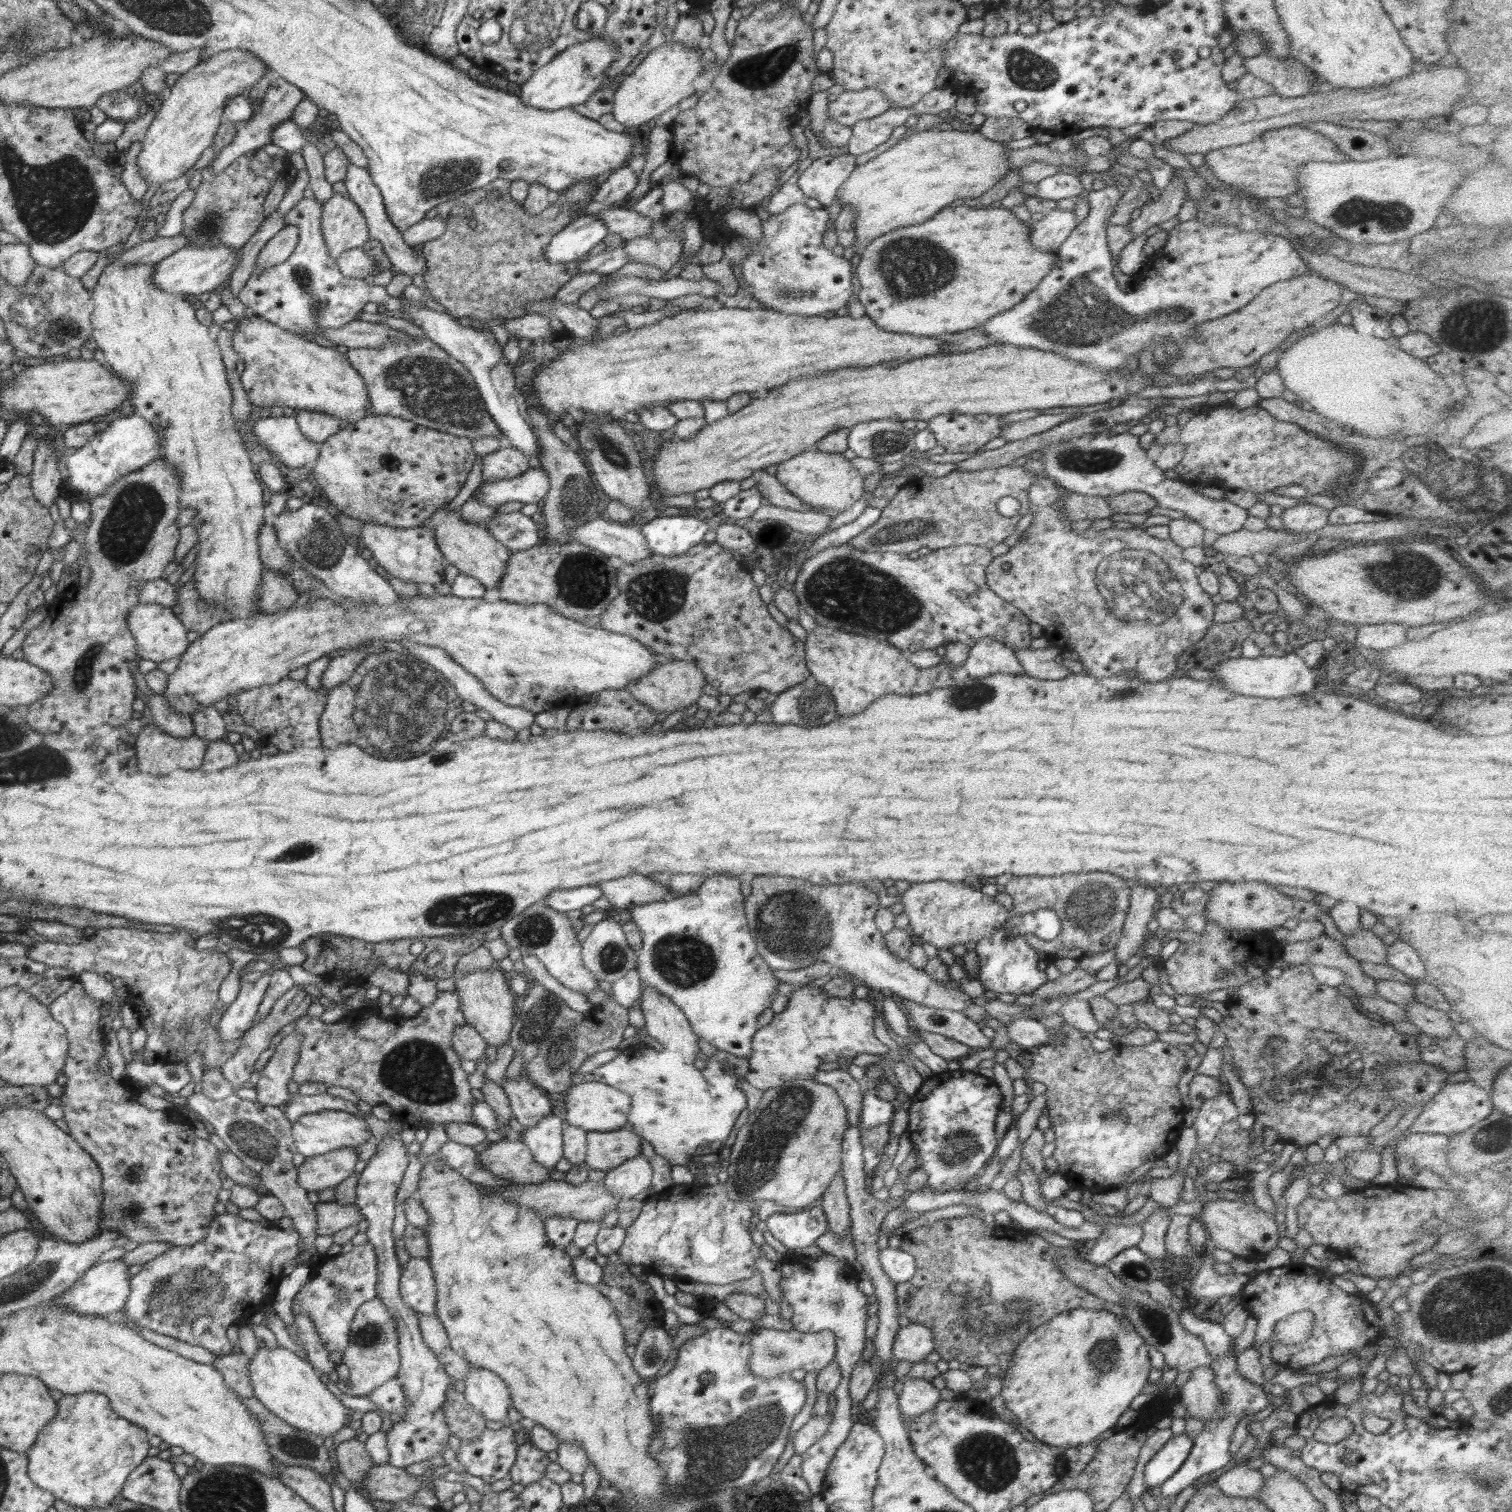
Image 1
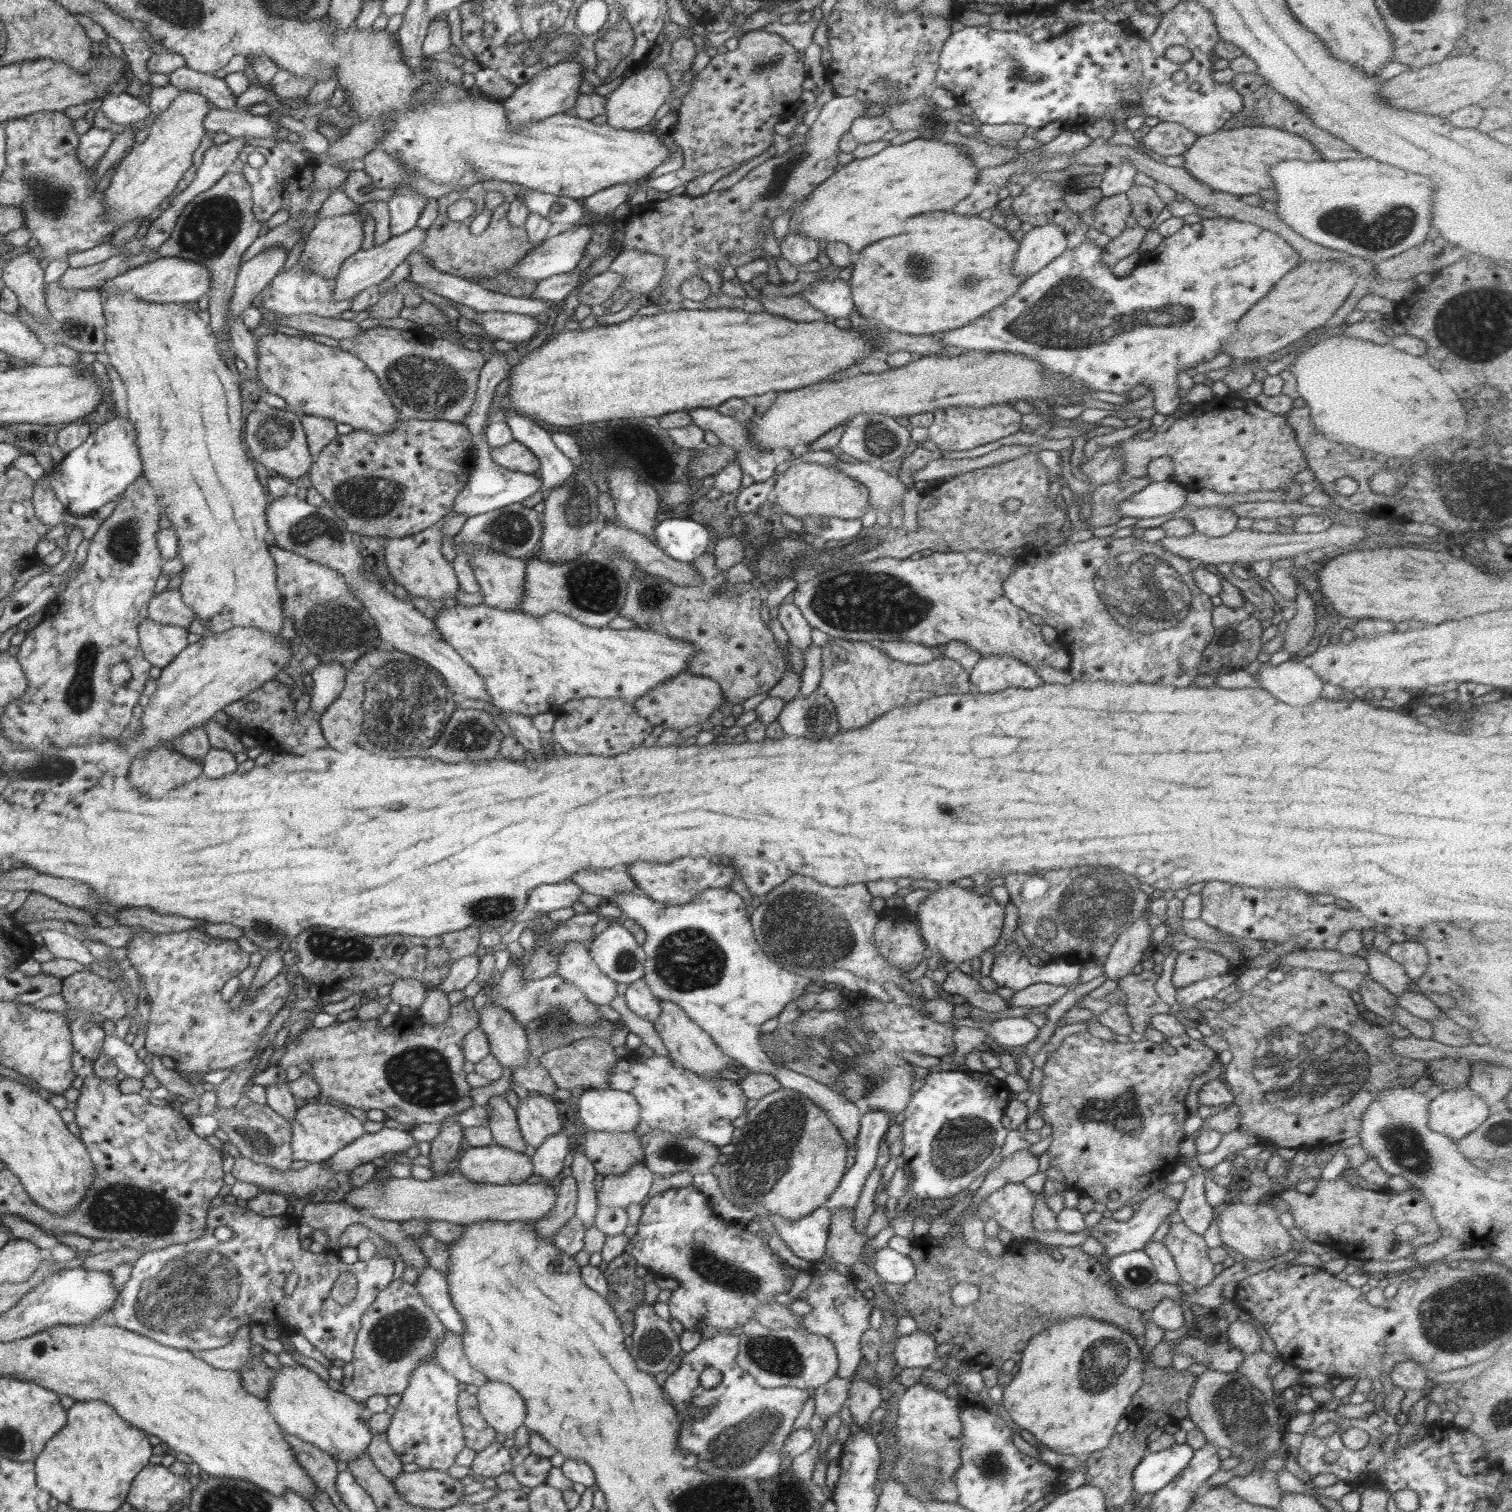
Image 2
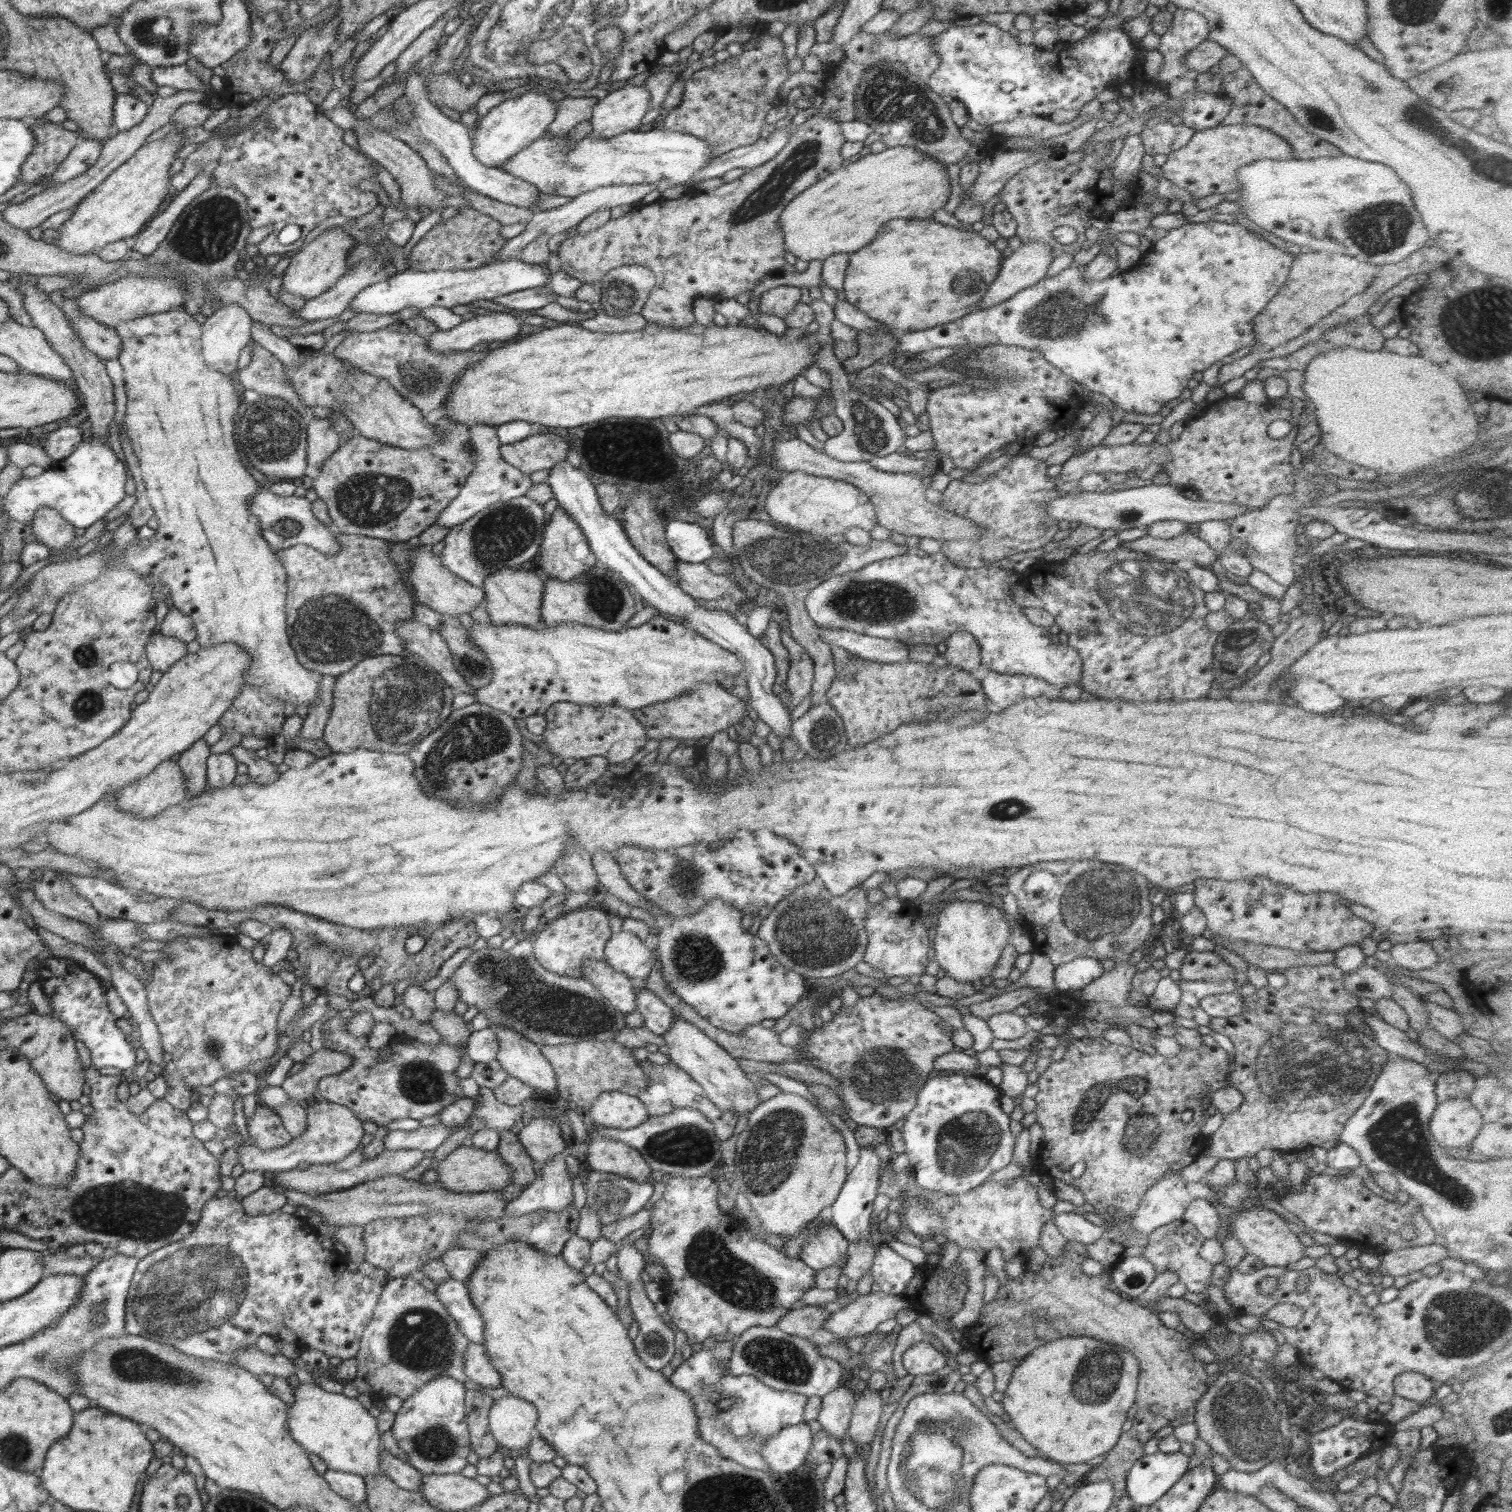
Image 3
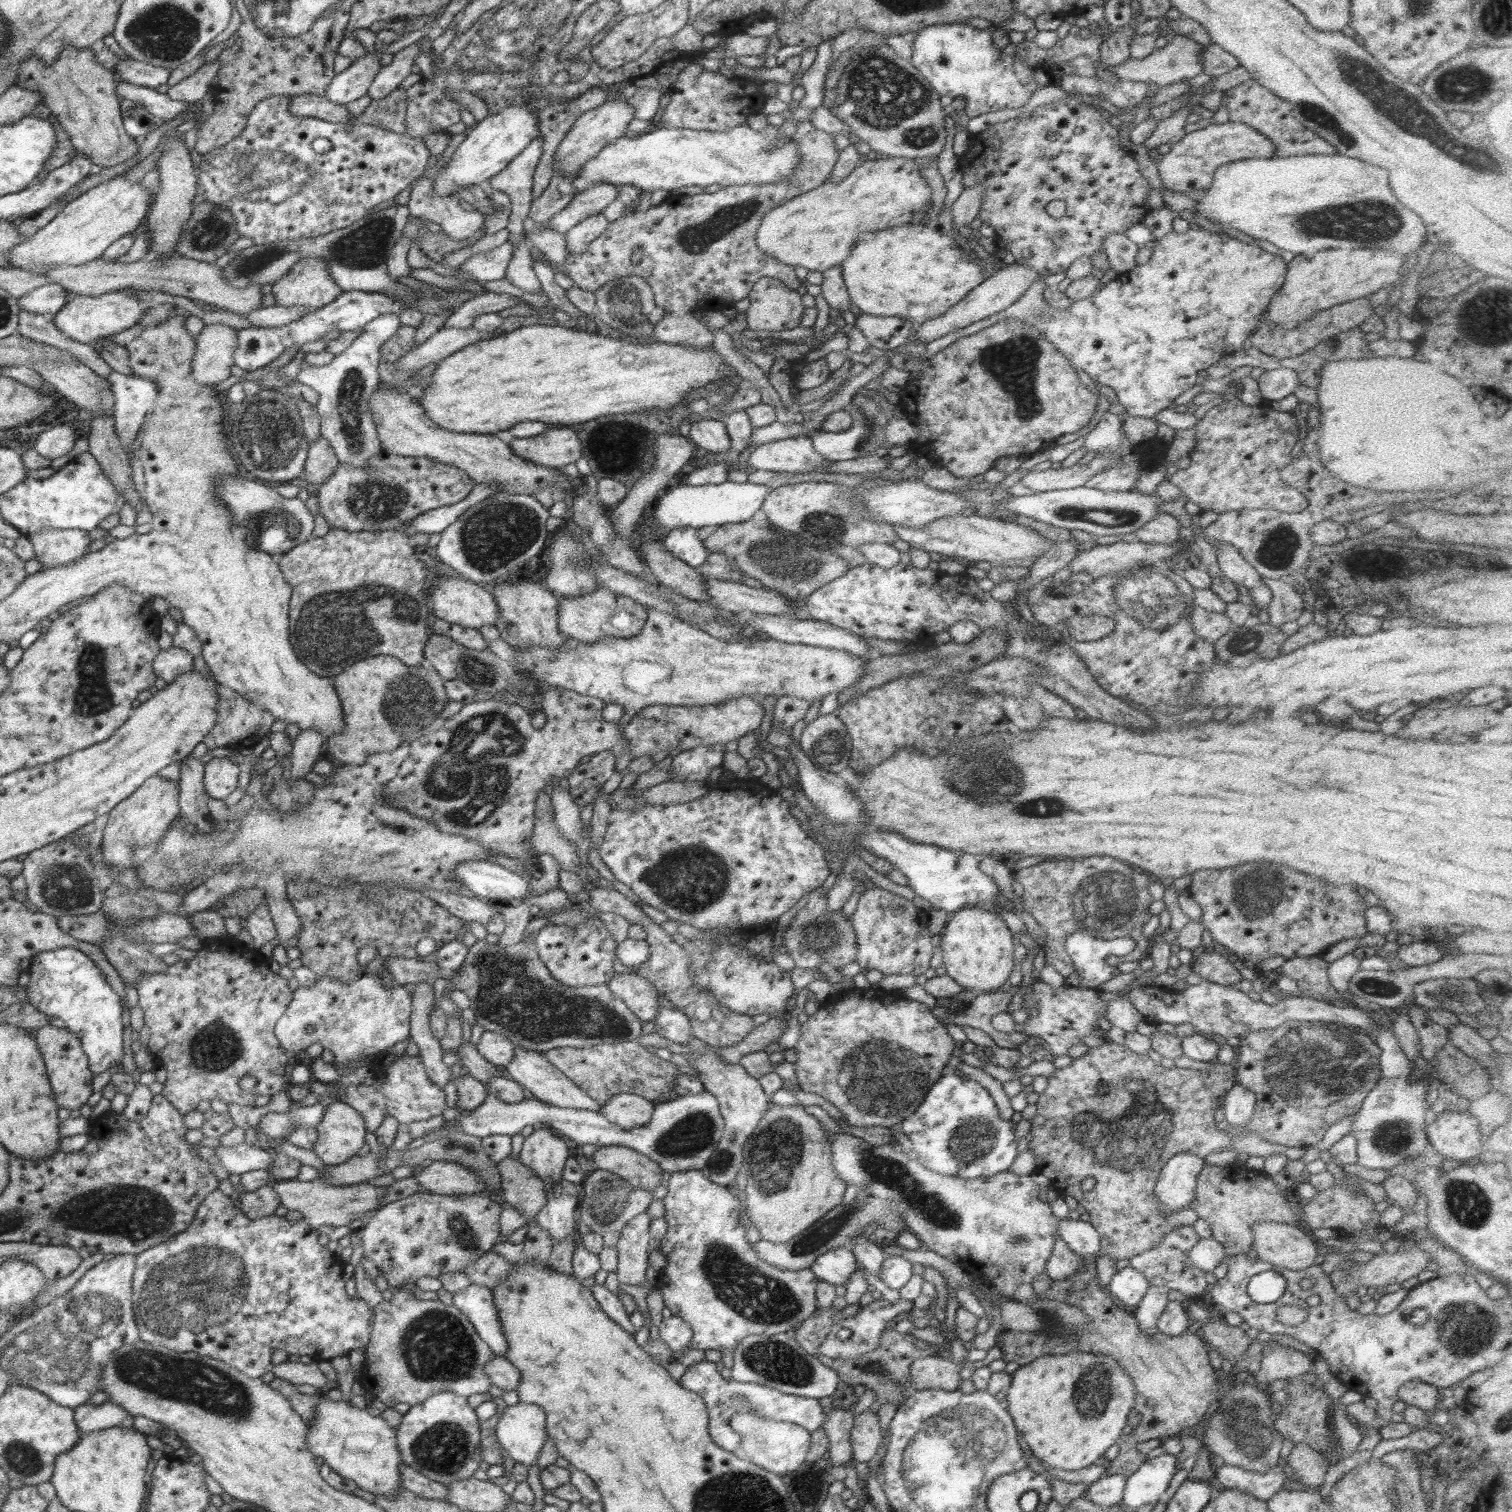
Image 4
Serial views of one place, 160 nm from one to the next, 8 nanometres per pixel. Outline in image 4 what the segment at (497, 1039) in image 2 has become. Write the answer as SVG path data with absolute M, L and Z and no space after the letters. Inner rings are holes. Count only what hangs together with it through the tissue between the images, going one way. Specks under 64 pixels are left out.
M515 1045L514 1056L505 1066L505 1076L521 1084L529 1097L560 1108L591 1110L599 1112L601 1105L590 1098L573 1080L560 1072L543 1053L531 1051Z

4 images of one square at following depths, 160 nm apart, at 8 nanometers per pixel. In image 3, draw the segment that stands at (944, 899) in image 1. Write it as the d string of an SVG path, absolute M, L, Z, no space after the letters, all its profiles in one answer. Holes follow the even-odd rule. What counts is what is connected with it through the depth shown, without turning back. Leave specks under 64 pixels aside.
M956 901L942 906L935 916L935 927L931 929L935 960L946 972L958 982L971 983L974 980L990 980L990 974L998 963L1004 948L1009 944L1011 931L1007 920L1000 909L993 904L984 904L981 901Z

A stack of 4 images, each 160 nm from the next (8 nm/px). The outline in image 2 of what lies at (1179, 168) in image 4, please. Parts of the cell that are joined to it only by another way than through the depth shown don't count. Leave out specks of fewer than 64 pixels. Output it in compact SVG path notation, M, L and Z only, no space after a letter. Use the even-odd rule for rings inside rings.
M1248 125L1222 128L1212 134L1199 136L1184 153L1184 168L1204 186L1212 190L1241 195L1256 195L1261 190L1274 189L1270 167L1280 161L1322 160L1314 145L1299 134L1271 126Z

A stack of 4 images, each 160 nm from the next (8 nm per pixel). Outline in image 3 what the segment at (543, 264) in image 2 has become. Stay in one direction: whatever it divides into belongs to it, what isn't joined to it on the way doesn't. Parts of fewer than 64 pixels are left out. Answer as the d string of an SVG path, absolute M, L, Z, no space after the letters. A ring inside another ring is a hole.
M512 259L500 264L483 265L473 270L412 271L408 269L387 280L372 283L363 288L350 303L355 314L360 313L397 313L407 306L430 308L445 306L451 309L458 304L468 304L475 300L493 300L494 298L519 290L548 285L553 272L544 266L532 266L522 260Z

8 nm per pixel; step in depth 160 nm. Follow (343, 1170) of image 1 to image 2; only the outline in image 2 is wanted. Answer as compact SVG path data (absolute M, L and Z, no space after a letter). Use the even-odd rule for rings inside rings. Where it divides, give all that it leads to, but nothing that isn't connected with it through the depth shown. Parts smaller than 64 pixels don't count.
M383 1127L376 1133L364 1133L324 1163L338 1172L338 1170L352 1170L358 1166L380 1158L386 1153L406 1152L408 1148L416 1148L417 1142L410 1130L399 1130Z

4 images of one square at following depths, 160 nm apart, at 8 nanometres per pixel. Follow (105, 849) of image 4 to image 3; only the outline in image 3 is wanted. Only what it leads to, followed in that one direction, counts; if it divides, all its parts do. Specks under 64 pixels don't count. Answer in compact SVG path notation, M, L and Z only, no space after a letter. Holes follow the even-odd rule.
M168 759L167 761L162 761L154 770L151 770L148 776L123 786L117 792L117 796L115 805L120 812L122 810L134 812L140 818L148 818L148 814L150 814L150 818L152 818L152 816L156 816L158 812L166 810L172 804L182 804L184 800L188 799L188 792L179 764L176 761Z

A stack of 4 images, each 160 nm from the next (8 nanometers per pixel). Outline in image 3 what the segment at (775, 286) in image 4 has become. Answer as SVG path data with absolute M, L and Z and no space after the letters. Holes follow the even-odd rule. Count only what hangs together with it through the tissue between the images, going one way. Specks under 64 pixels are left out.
M783 285L771 288L759 297L759 313L773 314L785 321L785 316L791 313L800 296L800 287Z

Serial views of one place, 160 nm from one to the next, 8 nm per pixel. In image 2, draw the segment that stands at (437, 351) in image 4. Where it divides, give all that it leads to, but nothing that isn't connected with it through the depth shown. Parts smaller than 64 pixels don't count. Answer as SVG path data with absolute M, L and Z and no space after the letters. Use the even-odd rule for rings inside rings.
M454 303L456 310L485 330L488 339L510 343L528 341L538 335L539 322L530 315L515 312L478 312L469 306Z

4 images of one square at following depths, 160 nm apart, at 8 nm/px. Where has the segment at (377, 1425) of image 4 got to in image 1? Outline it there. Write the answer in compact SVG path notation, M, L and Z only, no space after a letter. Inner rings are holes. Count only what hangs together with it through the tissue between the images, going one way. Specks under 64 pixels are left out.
M280 1345L273 1349L259 1347L249 1360L248 1370L253 1396L288 1426L320 1436L323 1440L333 1439L343 1428L348 1408L322 1383L320 1373L294 1352Z

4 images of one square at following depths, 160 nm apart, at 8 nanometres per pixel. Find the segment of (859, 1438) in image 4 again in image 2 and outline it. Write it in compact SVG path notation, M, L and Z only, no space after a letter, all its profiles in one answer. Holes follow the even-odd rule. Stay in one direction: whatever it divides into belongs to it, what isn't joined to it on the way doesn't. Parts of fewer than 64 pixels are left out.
M852 1378L848 1395L848 1408L854 1420L854 1429L867 1430L872 1426L870 1414L882 1402L881 1389L877 1384L872 1385L866 1379Z

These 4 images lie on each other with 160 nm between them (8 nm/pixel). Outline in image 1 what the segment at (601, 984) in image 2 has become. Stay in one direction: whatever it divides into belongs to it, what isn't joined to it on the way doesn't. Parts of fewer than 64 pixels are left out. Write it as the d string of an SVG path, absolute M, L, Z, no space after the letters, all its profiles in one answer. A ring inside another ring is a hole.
M538 901L524 912L517 914L499 929L501 939L511 948L520 950L522 955L532 955L538 958L546 970L564 986L586 994L598 989L600 980L584 966L582 962L582 946L575 937L574 921L568 919L565 913L558 912L546 906L544 901Z

